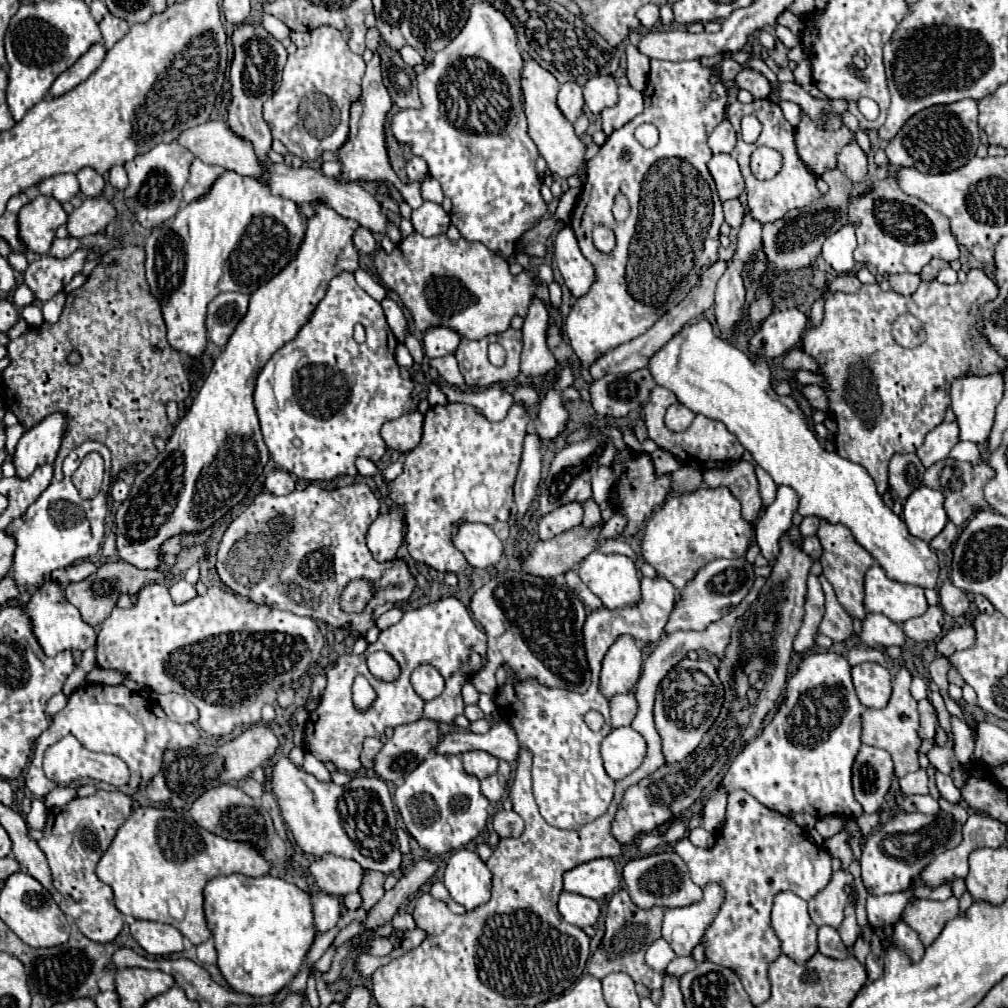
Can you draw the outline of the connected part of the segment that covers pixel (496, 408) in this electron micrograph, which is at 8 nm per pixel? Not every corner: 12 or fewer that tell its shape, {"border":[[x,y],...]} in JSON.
{"border":[[446,388],[450,402],[472,404],[490,422],[506,418],[514,398],[502,388],[462,392]]}

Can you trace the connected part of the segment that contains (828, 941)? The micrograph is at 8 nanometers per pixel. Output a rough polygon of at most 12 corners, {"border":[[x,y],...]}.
{"border":[[818,930],[820,954],[842,960],[850,954],[838,930]]}

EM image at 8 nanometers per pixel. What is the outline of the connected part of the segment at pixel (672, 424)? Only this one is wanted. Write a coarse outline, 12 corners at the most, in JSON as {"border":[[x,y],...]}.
{"border":[[682,404],[666,412],[666,428],[682,432],[694,420],[694,412]]}

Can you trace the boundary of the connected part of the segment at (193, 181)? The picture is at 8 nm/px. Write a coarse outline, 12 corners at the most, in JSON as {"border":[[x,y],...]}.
{"border":[[196,158],[184,186],[184,202],[206,196],[222,168]]}

